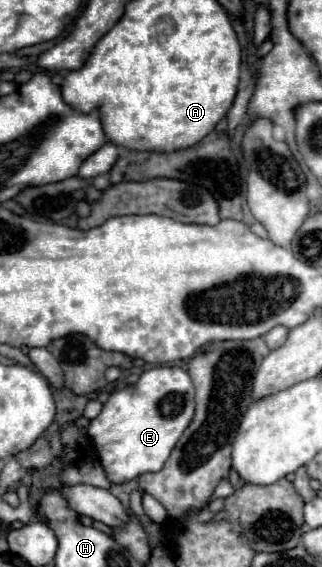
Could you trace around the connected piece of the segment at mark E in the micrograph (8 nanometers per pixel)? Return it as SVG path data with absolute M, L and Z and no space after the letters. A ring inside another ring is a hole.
M157 366L139 376L135 384L111 392L97 418L91 420L87 436L111 484L125 484L145 472L163 468L173 446L189 426L195 412L195 388L189 374L177 366Z

